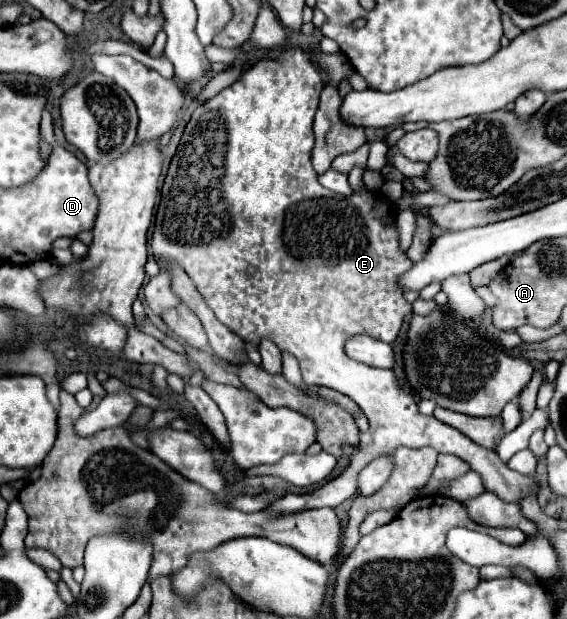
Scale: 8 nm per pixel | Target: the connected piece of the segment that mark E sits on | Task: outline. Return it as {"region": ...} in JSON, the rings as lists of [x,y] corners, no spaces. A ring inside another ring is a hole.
{"region":[[[285,47],[283,49],[283,53],[277,57],[277,59],[263,59],[263,61],[259,61],[257,65],[253,65],[251,69],[247,69],[243,75],[241,75],[241,79],[237,79],[237,83],[233,83],[233,85],[229,85],[229,87],[225,87],[221,93],[217,93],[213,99],[209,99],[209,101],[205,101],[203,105],[199,105],[197,109],[195,109],[195,113],[193,113],[193,117],[191,117],[191,121],[187,123],[187,127],[185,127],[185,133],[183,133],[183,137],[181,137],[181,145],[177,147],[177,153],[175,153],[175,157],[171,159],[171,165],[169,165],[169,173],[167,173],[167,177],[165,177],[165,183],[163,183],[163,189],[161,189],[161,203],[159,203],[159,209],[157,209],[157,215],[155,215],[155,231],[153,231],[153,241],[151,241],[151,247],[153,247],[153,255],[155,257],[167,257],[167,259],[173,259],[189,277],[191,277],[191,281],[197,285],[197,289],[203,293],[203,297],[207,299],[207,303],[211,305],[211,309],[215,311],[215,315],[217,315],[217,319],[223,323],[223,325],[227,325],[233,333],[237,333],[245,343],[251,343],[251,345],[259,345],[261,343],[261,339],[269,339],[269,341],[273,341],[281,351],[285,351],[285,353],[293,353],[295,355],[295,359],[299,361],[299,367],[301,367],[301,373],[303,373],[303,381],[307,383],[307,385],[323,385],[323,387],[329,387],[329,389],[335,389],[335,391],[339,391],[339,393],[343,393],[343,395],[347,395],[347,397],[351,397],[359,407],[361,407],[361,411],[365,413],[365,417],[369,419],[369,431],[367,433],[363,433],[361,435],[361,439],[359,439],[359,447],[357,447],[357,451],[355,451],[355,455],[351,455],[351,461],[347,463],[347,467],[343,469],[343,473],[341,475],[337,475],[335,479],[331,479],[329,483],[325,483],[323,487],[317,487],[315,491],[311,491],[311,493],[303,493],[303,495],[293,495],[293,493],[287,493],[283,499],[279,499],[275,505],[271,505],[269,509],[265,509],[265,511],[269,511],[269,513],[297,513],[297,511],[303,511],[303,509],[311,509],[311,507],[337,507],[337,505],[341,505],[343,501],[347,501],[347,499],[351,499],[355,493],[357,493],[357,475],[361,473],[361,469],[363,467],[367,467],[373,459],[377,459],[377,457],[381,457],[381,455],[389,455],[393,449],[397,449],[397,447],[401,447],[401,445],[405,445],[405,447],[411,447],[411,449],[421,449],[421,447],[433,447],[435,451],[439,451],[439,453],[449,453],[449,455],[457,455],[459,459],[463,459],[465,463],[469,463],[469,467],[471,467],[471,471],[477,471],[479,475],[481,475],[481,479],[483,479],[483,487],[485,487],[485,491],[491,491],[495,493],[499,498],[503,499],[504,501],[519,501],[521,499],[521,495],[535,495],[537,493],[537,483],[535,483],[535,477],[527,477],[527,475],[521,475],[521,473],[515,473],[515,471],[511,471],[509,467],[493,453],[493,451],[489,451],[489,449],[483,449],[483,447],[479,447],[477,443],[473,443],[471,439],[467,439],[461,431],[457,431],[455,427],[449,427],[449,425],[445,425],[445,423],[441,423],[439,419],[435,419],[435,417],[427,417],[427,415],[421,415],[419,413],[419,409],[417,409],[417,403],[415,403],[415,397],[409,393],[409,391],[405,391],[405,389],[401,389],[399,387],[399,383],[397,383],[397,377],[395,377],[395,373],[391,371],[391,369],[375,369],[375,367],[369,367],[369,365],[363,365],[363,363],[357,363],[357,361],[353,361],[353,359],[349,359],[349,357],[345,357],[345,349],[343,349],[343,345],[345,345],[345,341],[347,341],[347,337],[349,335],[359,335],[359,334],[366,334],[369,336],[373,336],[373,338],[379,339],[381,341],[392,343],[396,340],[397,335],[399,333],[399,329],[401,329],[401,325],[403,325],[403,321],[405,321],[405,317],[407,315],[411,315],[411,303],[403,297],[403,291],[401,291],[401,287],[399,287],[399,277],[405,273],[405,271],[409,271],[409,267],[413,267],[413,261],[407,257],[407,251],[403,251],[401,247],[399,247],[399,231],[397,231],[397,223],[395,223],[395,219],[397,219],[397,213],[399,213],[399,209],[397,209],[397,205],[393,203],[393,201],[389,201],[387,197],[383,197],[383,195],[377,195],[377,193],[373,193],[373,191],[369,191],[369,189],[361,189],[361,191],[355,191],[351,197],[343,197],[343,195],[339,195],[339,193],[333,193],[333,191],[329,191],[329,189],[325,189],[325,187],[321,187],[319,185],[319,181],[317,181],[317,173],[313,171],[313,167],[311,167],[311,151],[313,151],[313,145],[315,145],[315,135],[313,135],[313,117],[315,117],[315,111],[317,111],[317,105],[319,105],[319,95],[321,95],[321,91],[323,91],[323,87],[325,87],[325,73],[323,73],[323,69],[315,63],[315,59],[311,57],[311,53],[309,51],[303,51],[301,47],[297,49],[297,47]]]}

